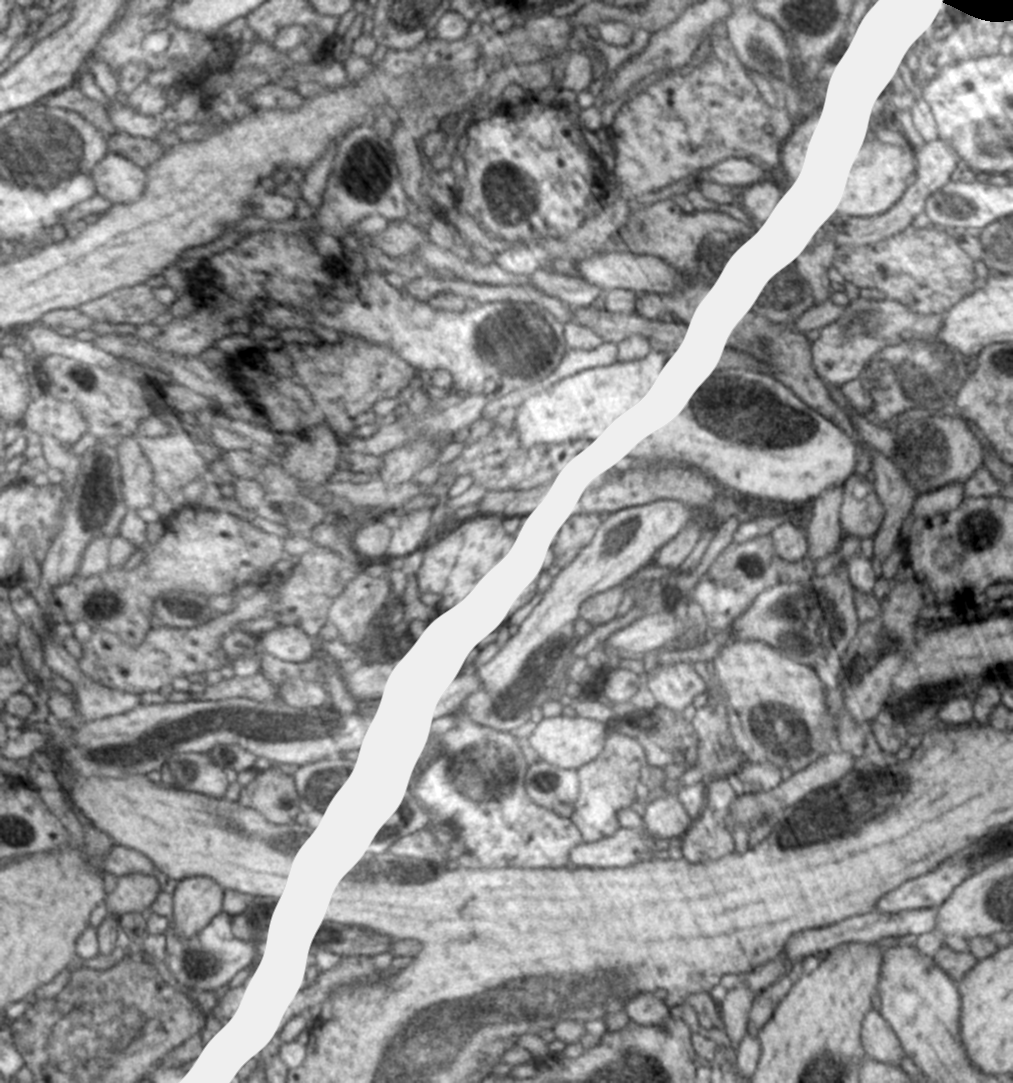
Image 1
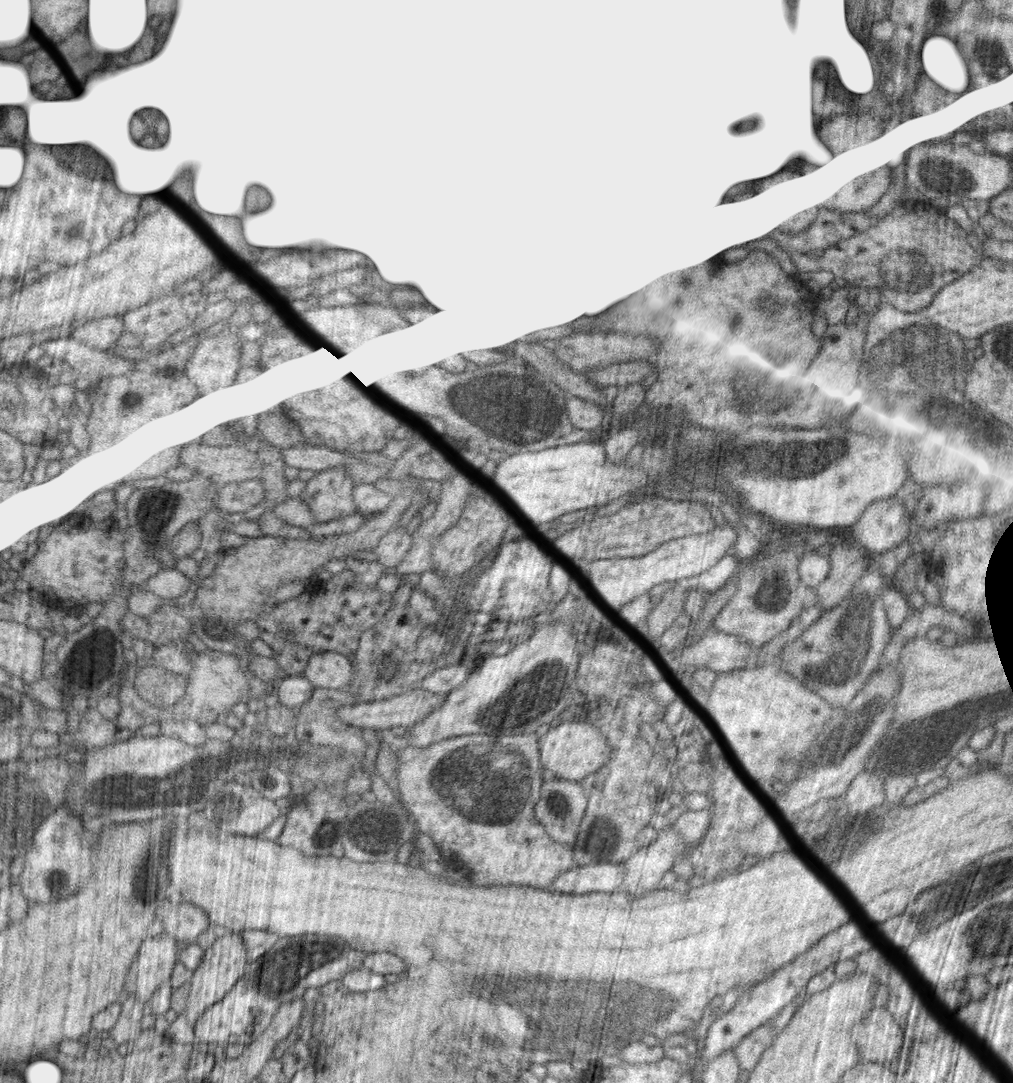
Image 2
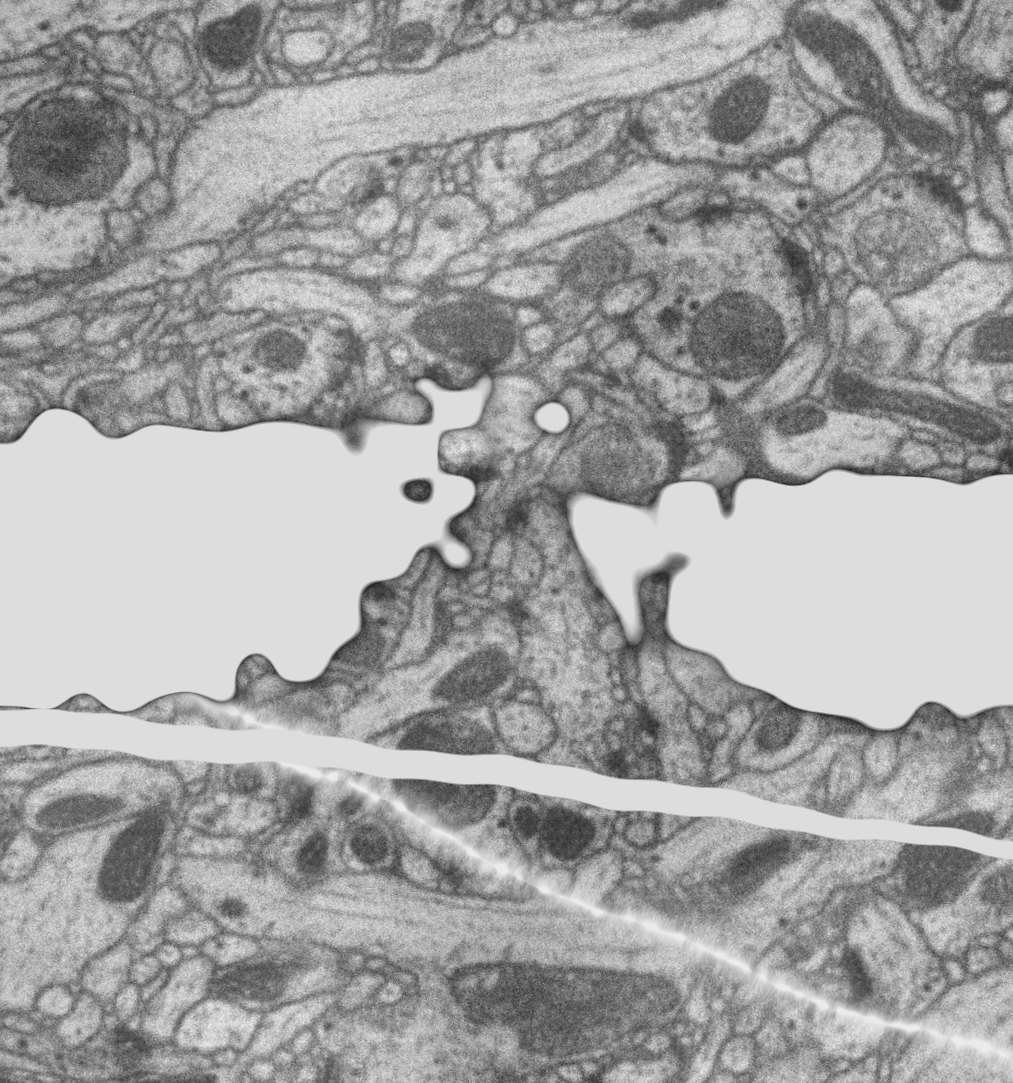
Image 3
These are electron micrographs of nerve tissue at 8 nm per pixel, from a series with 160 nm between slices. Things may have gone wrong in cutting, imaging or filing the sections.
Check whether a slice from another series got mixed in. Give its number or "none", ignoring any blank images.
none

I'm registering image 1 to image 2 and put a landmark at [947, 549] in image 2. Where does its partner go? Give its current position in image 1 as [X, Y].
[916, 532]

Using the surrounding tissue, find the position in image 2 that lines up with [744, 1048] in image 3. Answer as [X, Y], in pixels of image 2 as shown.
[746, 1056]

